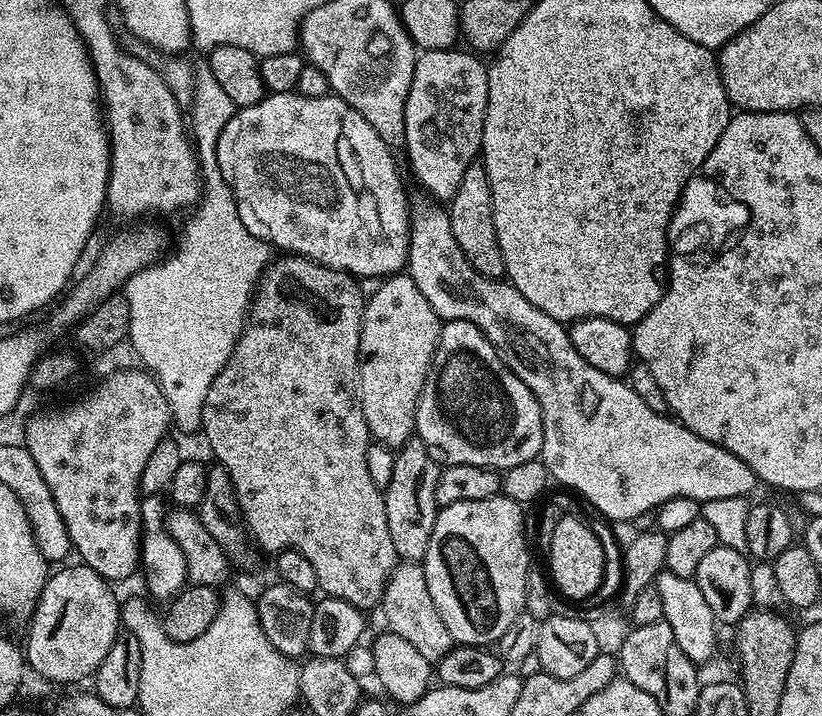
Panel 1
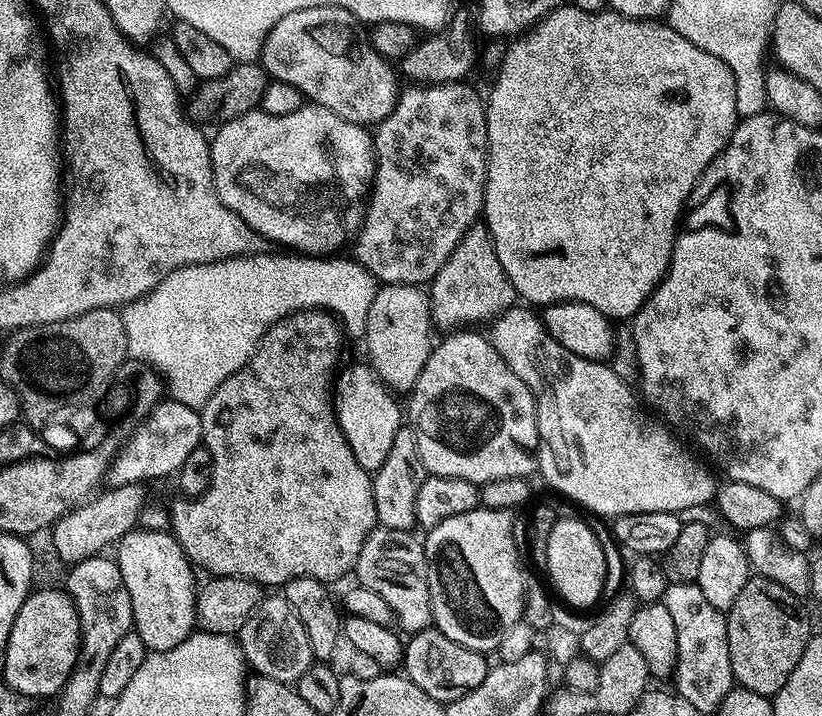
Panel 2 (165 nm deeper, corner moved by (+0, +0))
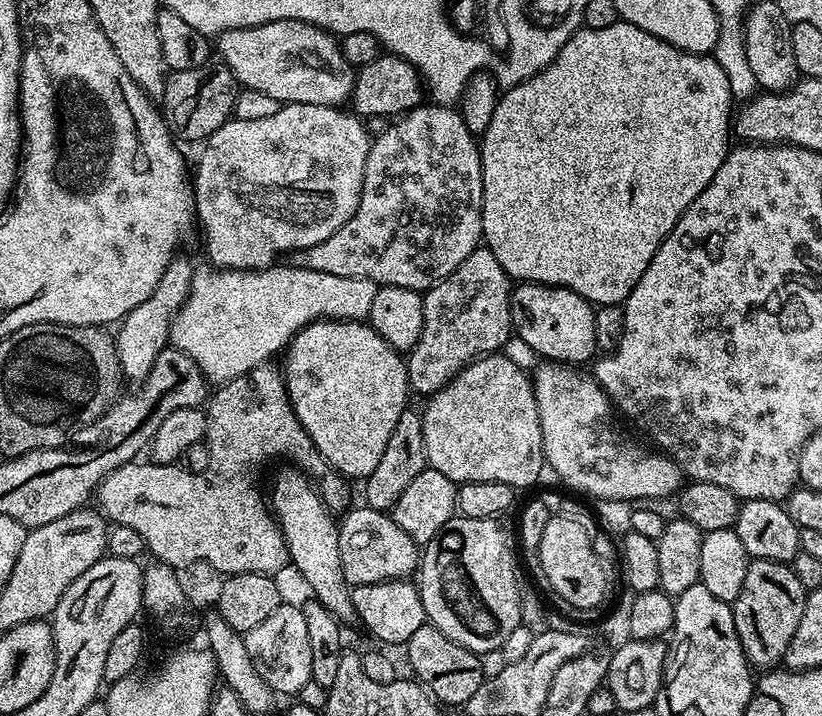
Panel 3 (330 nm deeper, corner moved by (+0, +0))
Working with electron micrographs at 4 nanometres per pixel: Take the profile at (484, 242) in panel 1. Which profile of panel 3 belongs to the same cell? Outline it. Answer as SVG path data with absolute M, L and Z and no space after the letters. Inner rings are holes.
M486 246L475 248L470 258L466 258L462 266L458 266L458 270L454 270L445 280L439 280L433 288L423 293L422 334L406 356L409 389L413 393L421 392L421 397L427 398L446 387L467 364L473 364L482 356L499 353L514 332L509 295L510 278L502 270L498 258L494 258L494 254Z

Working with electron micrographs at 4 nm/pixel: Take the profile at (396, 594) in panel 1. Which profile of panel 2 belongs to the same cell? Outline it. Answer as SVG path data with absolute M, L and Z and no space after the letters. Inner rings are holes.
M377 526L358 554L354 576L360 579L357 580L359 587L374 590L374 594L386 598L386 606L390 606L401 633L422 632L432 624L428 563L419 535Z

